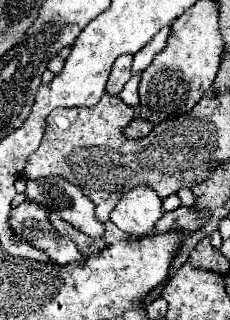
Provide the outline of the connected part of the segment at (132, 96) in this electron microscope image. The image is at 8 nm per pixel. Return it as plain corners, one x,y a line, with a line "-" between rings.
140,74
132,75
130,80
128,80
128,84
124,86
124,90
120,92
120,98
122,98
126,104
130,104
130,106
138,106
138,102
140,102
138,92
140,79

